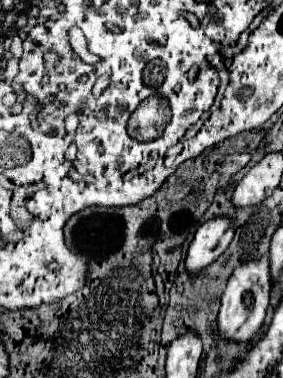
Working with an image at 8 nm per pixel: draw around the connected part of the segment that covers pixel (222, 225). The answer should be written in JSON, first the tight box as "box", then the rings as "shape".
{"box":[185,218,233,276],"shape":[[[213,218],[201,224],[185,258],[187,274],[197,276],[201,270],[211,266],[229,248],[231,240],[233,224],[229,218]]]}

